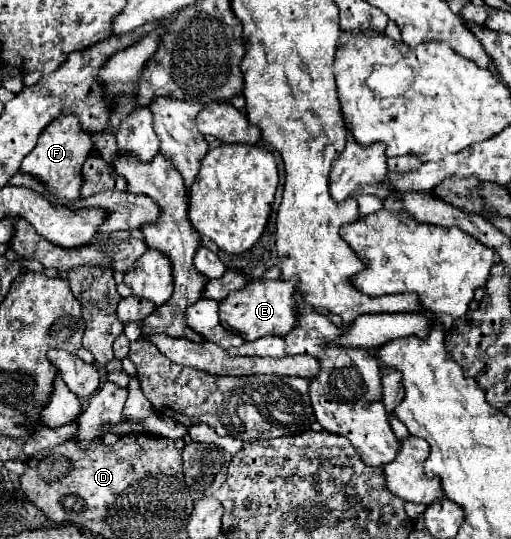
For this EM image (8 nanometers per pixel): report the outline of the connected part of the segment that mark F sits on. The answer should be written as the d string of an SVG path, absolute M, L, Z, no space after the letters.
M64 116L48 124L48 128L40 134L34 150L24 158L20 172L30 174L44 186L42 196L52 206L68 206L80 198L80 168L86 162L88 148L92 148L90 134L80 128L76 116Z

